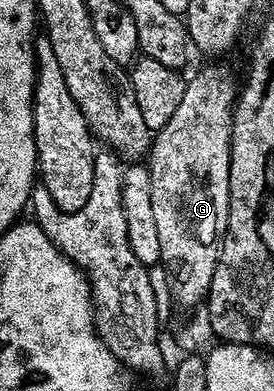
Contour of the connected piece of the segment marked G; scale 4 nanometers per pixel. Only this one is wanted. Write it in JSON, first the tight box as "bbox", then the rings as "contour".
{"bbox":[146,65,238,305],"contour":[[[212,65],[209,69],[204,69],[201,73],[196,73],[191,78],[187,78],[182,95],[182,103],[178,103],[178,111],[170,115],[170,123],[162,127],[153,136],[150,156],[146,164],[152,170],[152,198],[154,199],[154,219],[158,226],[158,247],[160,248],[160,265],[168,272],[168,277],[172,280],[172,293],[176,296],[176,301],[180,305],[196,305],[205,300],[208,290],[212,287],[214,271],[220,262],[220,248],[224,242],[224,236],[228,230],[228,208],[230,207],[230,151],[232,150],[232,111],[238,100],[238,85],[232,82],[231,77],[224,69]]]}

